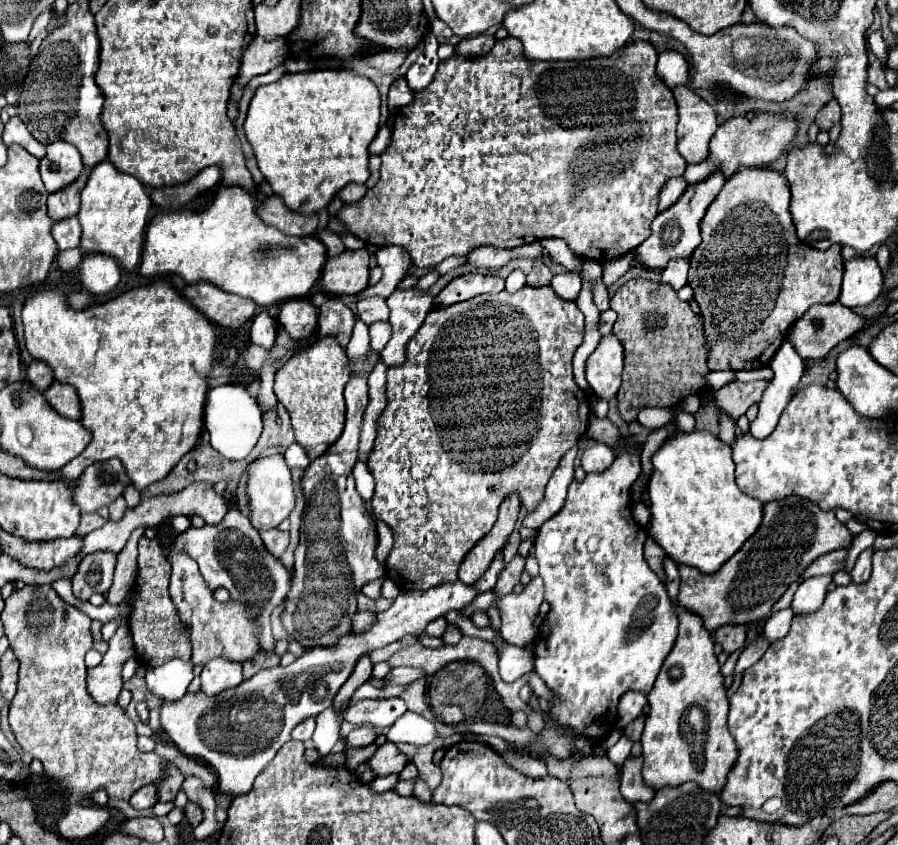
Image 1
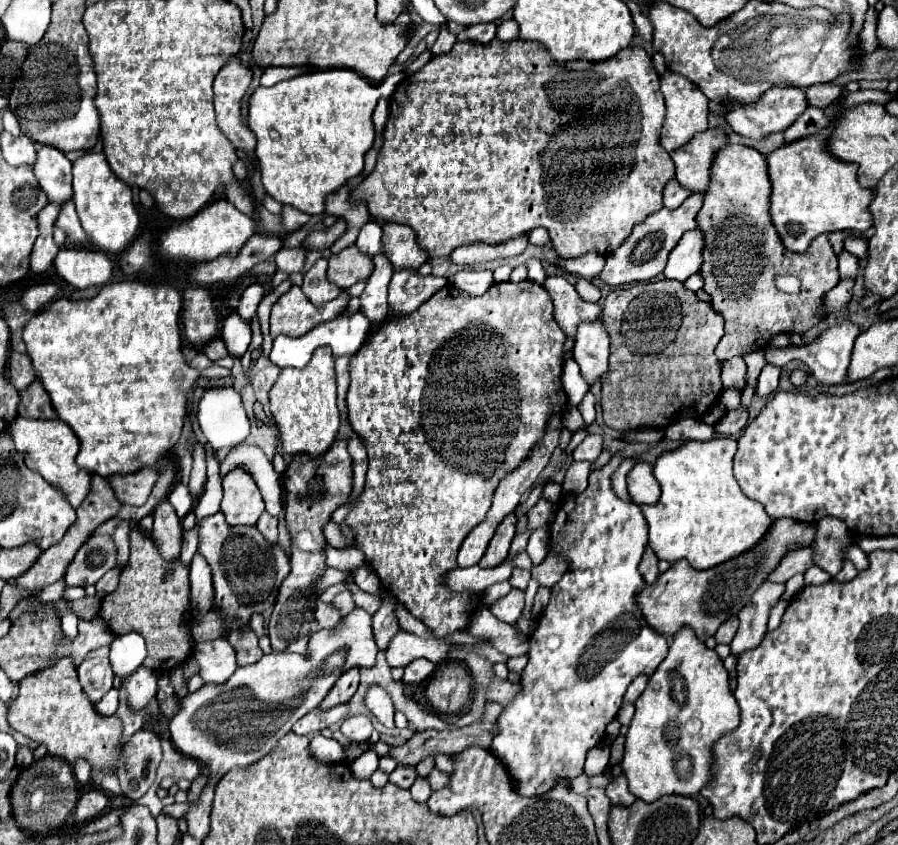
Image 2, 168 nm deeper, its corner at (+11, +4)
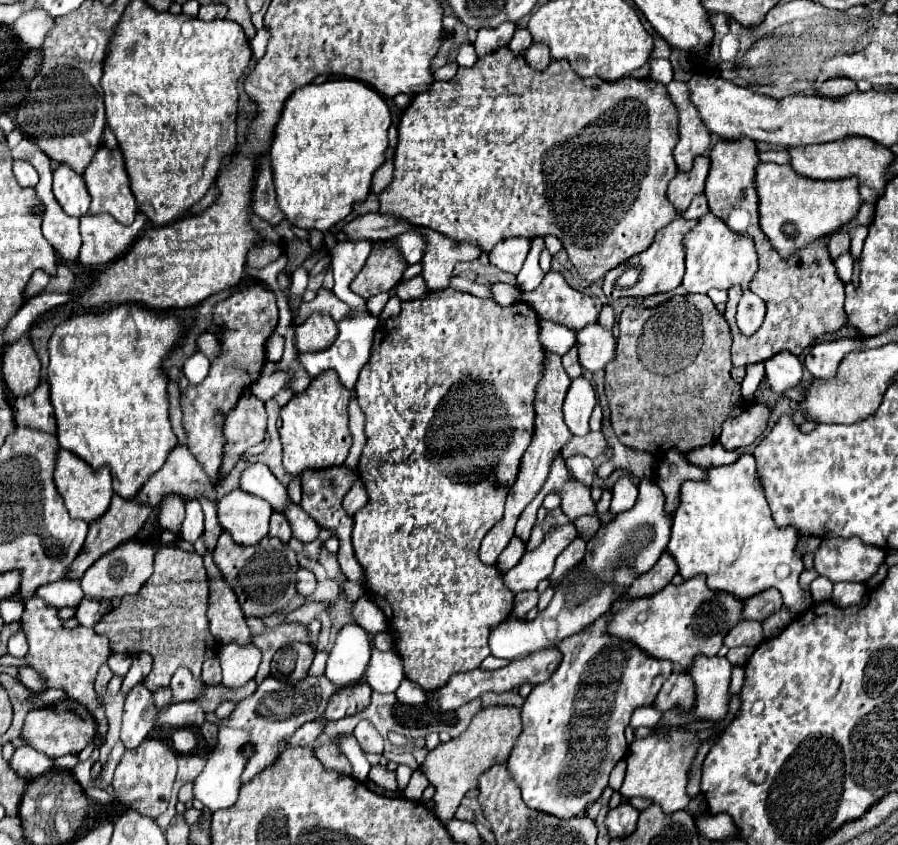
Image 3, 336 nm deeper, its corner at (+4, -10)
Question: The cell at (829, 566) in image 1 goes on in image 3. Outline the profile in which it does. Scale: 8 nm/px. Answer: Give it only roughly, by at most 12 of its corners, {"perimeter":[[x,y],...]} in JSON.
{"perimeter":[[768,588],[744,602],[744,618],[762,622],[782,606],[782,594]]}

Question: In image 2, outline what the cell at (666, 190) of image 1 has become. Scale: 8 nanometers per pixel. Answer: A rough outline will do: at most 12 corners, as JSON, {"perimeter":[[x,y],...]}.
{"perimeter":[[671,182],[665,186],[663,204],[675,210],[689,196],[691,190]]}

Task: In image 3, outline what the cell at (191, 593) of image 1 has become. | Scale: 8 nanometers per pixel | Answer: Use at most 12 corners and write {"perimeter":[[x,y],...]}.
{"perimeter":[[184,500],[160,502],[158,522],[178,534],[184,516]]}

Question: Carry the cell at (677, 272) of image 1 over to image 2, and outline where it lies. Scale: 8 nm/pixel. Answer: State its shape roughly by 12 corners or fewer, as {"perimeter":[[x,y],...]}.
{"perimeter":[[699,226],[683,234],[663,274],[679,282],[703,264],[705,234]]}

